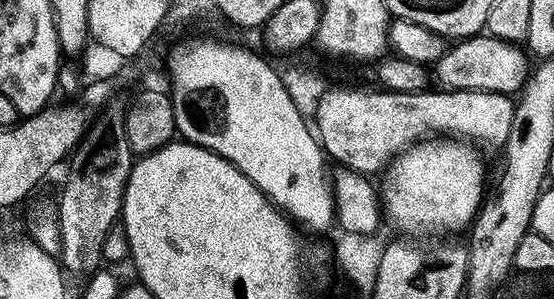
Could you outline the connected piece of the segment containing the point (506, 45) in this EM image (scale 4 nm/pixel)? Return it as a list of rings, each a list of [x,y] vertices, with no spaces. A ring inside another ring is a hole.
[[[475,35],[451,45],[454,46],[451,49],[449,46],[436,62],[436,81],[443,90],[467,89],[514,95],[523,88],[532,69],[531,58],[521,44],[499,37]]]

